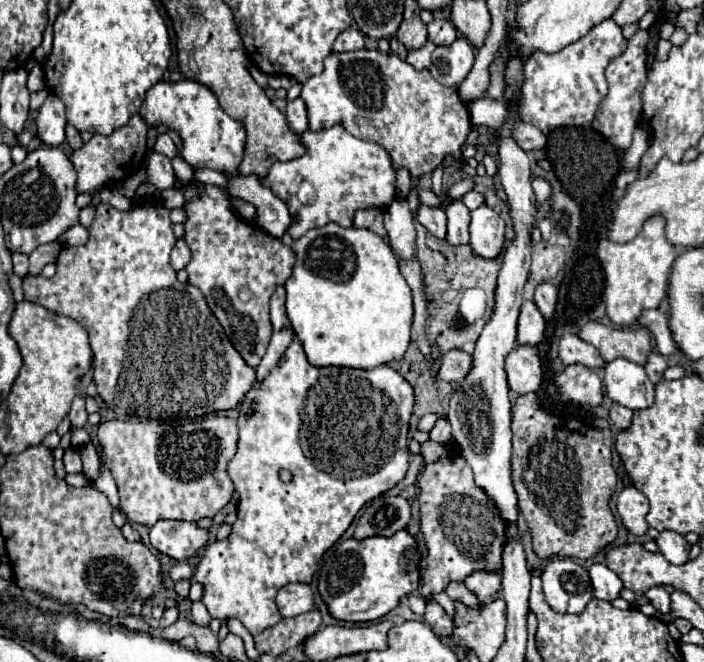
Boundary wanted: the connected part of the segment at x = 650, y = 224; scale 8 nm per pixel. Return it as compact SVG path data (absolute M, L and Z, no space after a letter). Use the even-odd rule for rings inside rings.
M664 218L646 220L642 232L628 244L616 244L606 238L598 240L598 258L606 276L606 314L616 326L632 326L644 310L658 308L666 298L666 282L678 250L664 236Z

